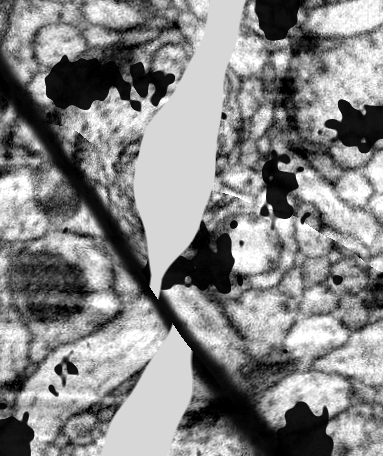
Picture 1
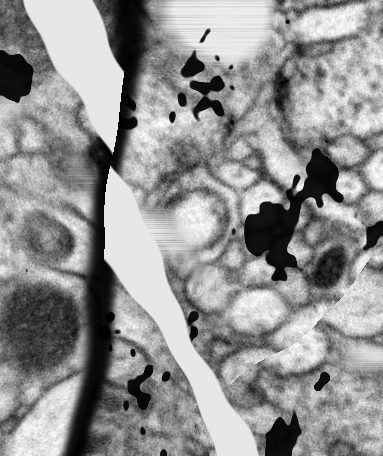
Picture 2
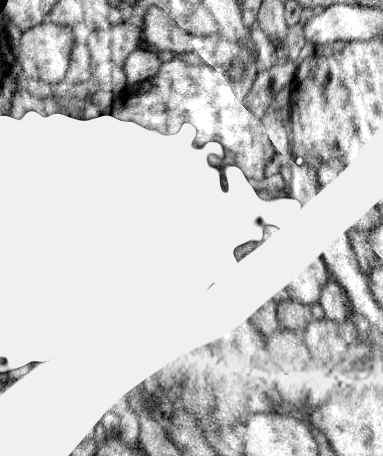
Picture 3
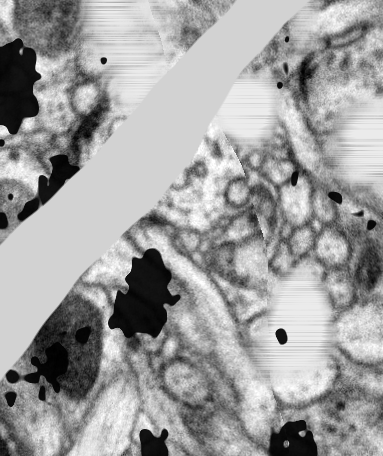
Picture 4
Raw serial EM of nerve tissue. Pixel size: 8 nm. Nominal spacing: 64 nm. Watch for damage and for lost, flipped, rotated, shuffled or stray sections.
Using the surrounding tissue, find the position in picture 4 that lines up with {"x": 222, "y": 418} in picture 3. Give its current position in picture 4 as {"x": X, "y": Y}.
{"x": 256, "y": 414}

